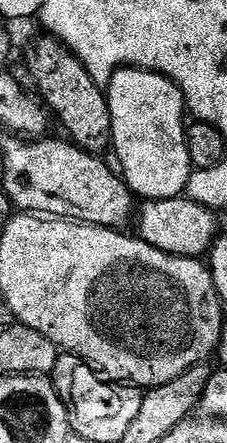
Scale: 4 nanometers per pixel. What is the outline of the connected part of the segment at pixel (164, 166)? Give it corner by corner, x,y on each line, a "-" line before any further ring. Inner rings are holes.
123,68
114,71
104,93
112,116
112,154
122,165
120,174
130,193
152,202
179,197
192,167
186,143
188,111
178,85
154,70

